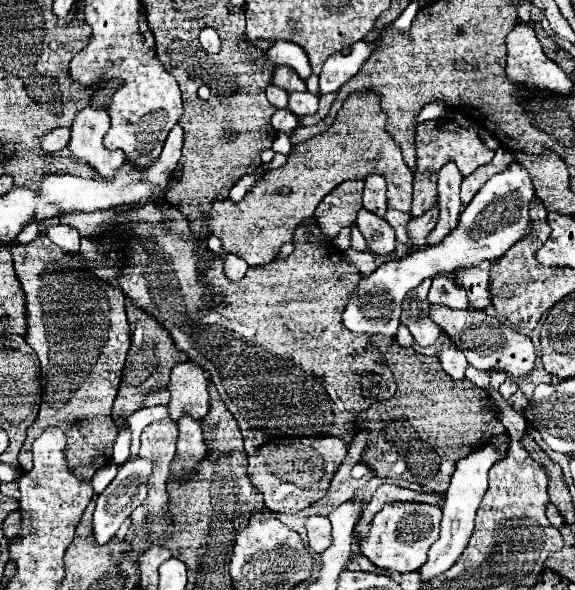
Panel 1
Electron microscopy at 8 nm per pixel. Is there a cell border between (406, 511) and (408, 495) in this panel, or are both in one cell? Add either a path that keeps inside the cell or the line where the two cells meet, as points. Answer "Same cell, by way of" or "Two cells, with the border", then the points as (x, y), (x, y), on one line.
Two cells, with the border (359, 539), (369, 533), (370, 523), (373, 521), (375, 514), (382, 510), (382, 507), (389, 502), (424, 502), (427, 504), (438, 504), (442, 507)

